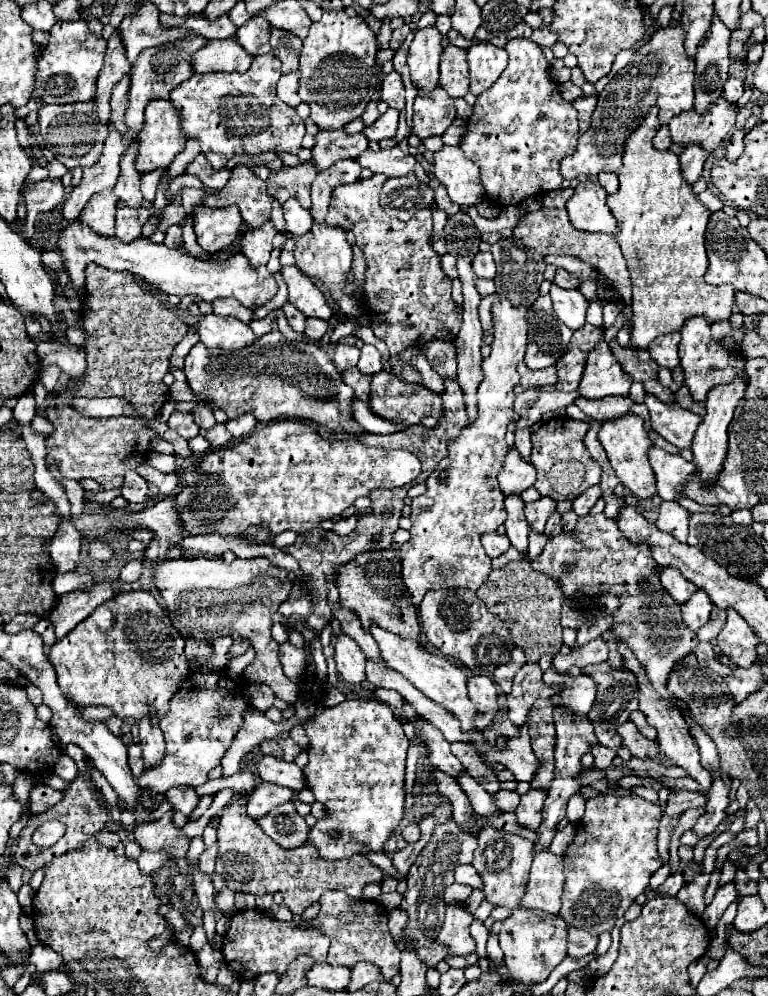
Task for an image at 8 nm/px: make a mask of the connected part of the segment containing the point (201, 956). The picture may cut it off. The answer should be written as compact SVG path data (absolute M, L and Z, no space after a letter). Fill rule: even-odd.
M208 943L201 949L201 951L196 953L196 957L199 965L203 968L214 966L214 968L221 969L225 966L225 963L221 960L223 959L222 953L213 950Z

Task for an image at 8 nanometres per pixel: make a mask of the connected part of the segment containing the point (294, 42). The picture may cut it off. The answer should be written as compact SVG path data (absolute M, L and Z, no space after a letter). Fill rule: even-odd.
M270 30L270 46L272 52L282 60L282 72L298 70L298 54L302 48L302 40L284 30Z

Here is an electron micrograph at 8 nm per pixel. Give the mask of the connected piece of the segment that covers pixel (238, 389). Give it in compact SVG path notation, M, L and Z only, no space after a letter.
M276 330L258 338L252 348L236 352L210 350L198 342L186 356L184 372L196 398L210 400L216 408L226 410L230 420L250 412L258 422L292 418L310 420L326 428L342 426L348 432L362 432L350 412L352 388L342 382L340 372L318 344L288 340Z

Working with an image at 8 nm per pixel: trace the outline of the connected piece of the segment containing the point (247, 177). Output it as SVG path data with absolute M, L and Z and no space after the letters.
M240 164L232 170L232 176L228 180L228 184L216 194L216 196L204 196L198 204L206 206L206 208L226 208L226 206L232 206L236 204L240 208L240 214L244 218L246 224L250 226L256 226L256 224L262 224L264 218L270 218L270 206L272 206L274 198L268 194L268 188L266 188L266 182L262 182L260 178L256 178L248 166Z

